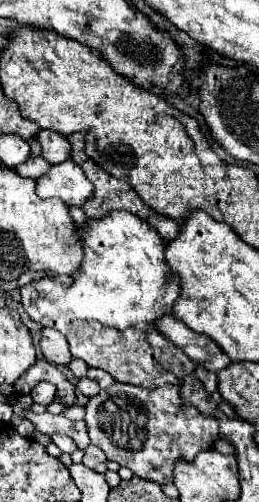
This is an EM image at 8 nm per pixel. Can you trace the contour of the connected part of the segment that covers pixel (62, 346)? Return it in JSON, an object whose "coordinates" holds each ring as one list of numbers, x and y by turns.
{"coordinates":[[42,328,40,350,42,350,42,356,56,366,68,366,72,360,72,354,68,350,68,342,66,342,64,334,60,334,52,328]]}

